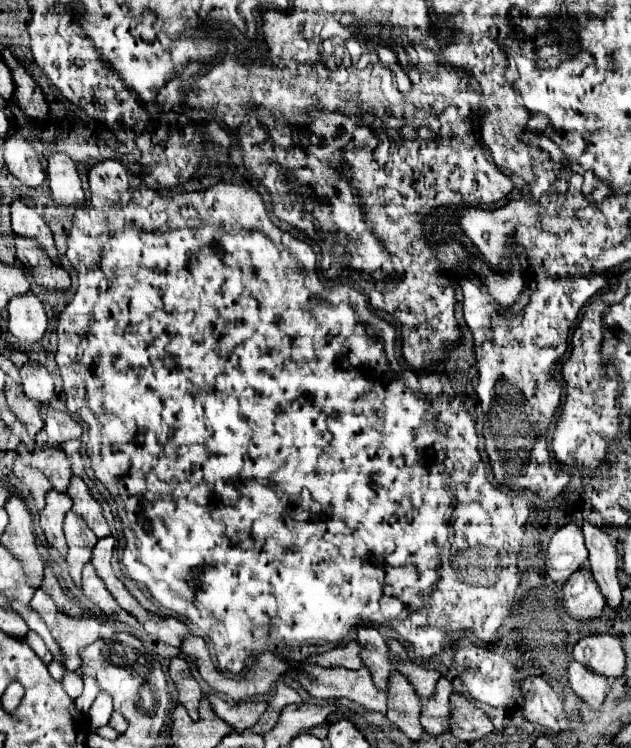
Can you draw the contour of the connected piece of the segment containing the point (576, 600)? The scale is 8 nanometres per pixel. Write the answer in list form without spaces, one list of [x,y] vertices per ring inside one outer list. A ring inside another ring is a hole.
[[[582,564],[564,584],[564,606],[572,618],[590,620],[600,616],[606,600],[588,564]]]

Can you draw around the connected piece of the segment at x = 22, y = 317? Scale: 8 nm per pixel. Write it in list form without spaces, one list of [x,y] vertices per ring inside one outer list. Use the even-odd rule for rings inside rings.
[[[26,292],[8,302],[8,330],[22,342],[38,342],[46,332],[46,310],[36,294]]]

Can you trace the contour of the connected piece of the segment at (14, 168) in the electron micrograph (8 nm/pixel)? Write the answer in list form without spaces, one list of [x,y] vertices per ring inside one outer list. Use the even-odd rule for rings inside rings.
[[[20,130],[6,136],[4,140],[4,160],[8,170],[22,180],[26,186],[36,188],[44,182],[44,168],[38,160],[32,144],[22,136]]]

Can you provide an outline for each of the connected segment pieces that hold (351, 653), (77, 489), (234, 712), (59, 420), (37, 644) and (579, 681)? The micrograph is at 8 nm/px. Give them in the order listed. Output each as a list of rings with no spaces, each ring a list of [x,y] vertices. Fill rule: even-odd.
[[[350,642],[342,648],[332,648],[324,654],[314,654],[308,658],[308,664],[316,664],[322,668],[360,668],[362,660],[360,660],[360,644],[358,642]]]
[[[74,476],[74,478],[70,480],[66,492],[68,492],[70,498],[74,500],[72,510],[88,522],[88,526],[94,530],[94,534],[96,534],[98,538],[108,536],[108,534],[110,534],[110,526],[108,526],[108,522],[106,522],[106,518],[104,518],[104,514],[102,514],[102,506],[100,506],[100,502],[90,494],[88,486],[84,484],[84,480],[82,480],[80,476]]]
[[[208,696],[214,712],[228,722],[234,730],[242,732],[246,728],[252,728],[256,724],[256,720],[262,716],[266,702],[244,702],[244,704],[228,704],[226,700],[218,698],[218,696]]]
[[[44,410],[44,428],[36,434],[36,442],[60,444],[64,440],[80,438],[82,424],[76,422],[70,414],[60,410]]]
[[[30,630],[30,632],[28,632],[28,636],[26,636],[24,640],[26,640],[26,642],[28,642],[28,646],[36,652],[36,656],[38,656],[38,658],[42,658],[42,656],[44,656],[42,660],[44,660],[46,664],[50,664],[50,662],[52,662],[52,654],[48,652],[48,648],[46,648],[44,640],[40,640],[40,636],[38,636],[36,632],[32,632],[32,630]]]
[[[572,660],[568,666],[568,682],[572,690],[592,708],[602,706],[602,700],[606,696],[606,686],[608,686],[608,680],[604,680],[604,676],[596,676],[596,672]]]

